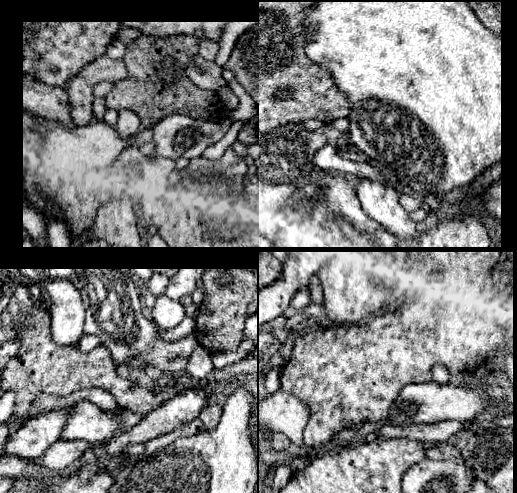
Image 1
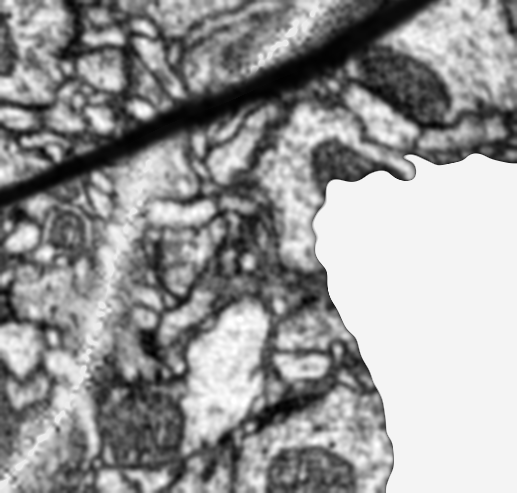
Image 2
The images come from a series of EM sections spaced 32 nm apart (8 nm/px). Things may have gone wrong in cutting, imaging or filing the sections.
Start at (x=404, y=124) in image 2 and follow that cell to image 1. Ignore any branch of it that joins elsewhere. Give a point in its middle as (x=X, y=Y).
(x=381, y=205)

